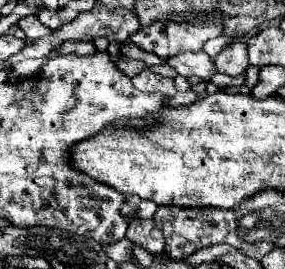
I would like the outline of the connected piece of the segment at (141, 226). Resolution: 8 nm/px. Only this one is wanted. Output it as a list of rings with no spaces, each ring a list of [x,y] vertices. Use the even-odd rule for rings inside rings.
[[[133,219],[127,229],[127,239],[151,253],[163,253],[165,249],[165,239],[161,237],[161,229],[157,229],[153,219]]]

